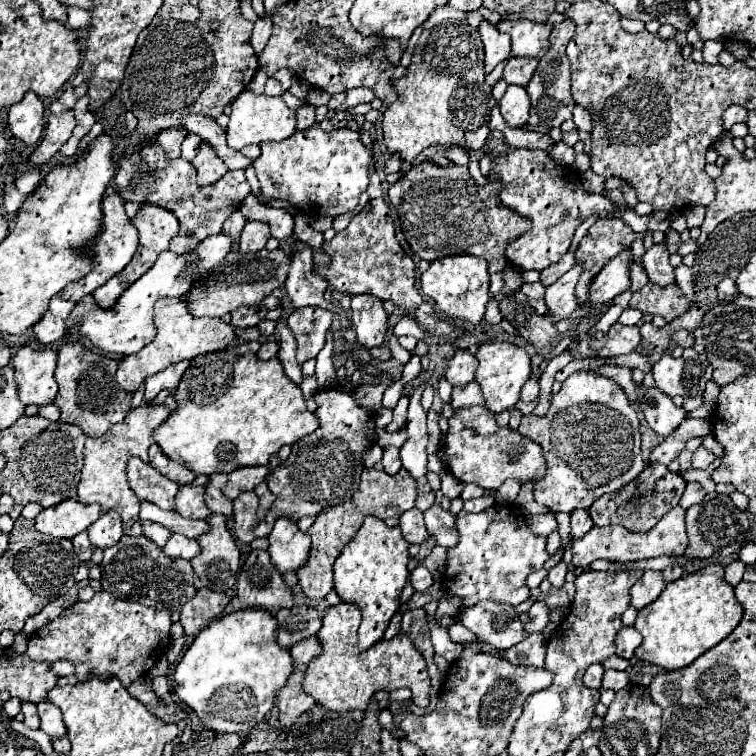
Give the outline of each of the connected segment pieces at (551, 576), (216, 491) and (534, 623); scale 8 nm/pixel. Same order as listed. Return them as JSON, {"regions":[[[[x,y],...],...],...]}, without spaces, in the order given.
{"regions":[[[[564,559],[562,561],[558,561],[552,569],[550,569],[550,573],[548,573],[548,581],[552,583],[552,587],[560,587],[560,585],[564,585],[564,575],[568,573],[568,567],[566,567],[566,563],[564,563]]],[[[212,473],[208,475],[208,483],[204,485],[206,493],[204,493],[204,499],[206,499],[206,505],[212,513],[222,513],[222,515],[230,515],[232,513],[232,501],[228,501],[224,495],[222,495],[222,487],[224,487],[224,479],[228,479],[224,473]]],[[[534,601],[528,615],[530,615],[530,621],[524,623],[524,629],[530,631],[530,633],[542,633],[542,629],[548,623],[548,615],[550,615],[550,609],[546,607],[546,603],[544,601]]]]}

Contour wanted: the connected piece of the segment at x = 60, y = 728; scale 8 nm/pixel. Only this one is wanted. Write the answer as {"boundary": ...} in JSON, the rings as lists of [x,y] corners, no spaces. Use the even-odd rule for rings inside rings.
{"boundary":[[[50,701],[48,703],[38,703],[38,715],[40,715],[40,721],[42,721],[40,729],[46,731],[52,741],[68,735],[68,729],[64,727],[60,711]]]}

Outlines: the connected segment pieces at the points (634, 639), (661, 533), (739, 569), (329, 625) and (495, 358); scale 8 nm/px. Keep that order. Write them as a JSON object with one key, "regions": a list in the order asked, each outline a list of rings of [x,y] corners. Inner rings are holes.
{"regions":[[[[622,627],[616,633],[616,655],[618,657],[630,659],[638,645],[640,645],[640,633],[634,627]]],[[[674,507],[668,511],[654,529],[648,533],[632,533],[624,529],[622,525],[608,525],[608,527],[592,527],[584,537],[574,539],[574,559],[572,563],[576,567],[588,567],[596,559],[610,559],[610,561],[638,561],[638,559],[648,559],[648,557],[658,557],[658,555],[682,555],[688,537],[686,537],[686,527],[684,527],[684,509]]],[[[734,561],[734,563],[730,563],[728,567],[726,567],[726,581],[728,583],[732,583],[732,587],[734,585],[738,585],[740,581],[742,581],[742,573],[744,573],[744,563],[742,561]]],[[[338,603],[324,613],[322,629],[318,631],[318,639],[322,641],[322,655],[316,657],[306,669],[304,691],[308,691],[316,699],[316,703],[322,703],[332,711],[364,711],[374,691],[394,691],[400,687],[408,687],[412,691],[412,703],[418,707],[428,707],[430,677],[426,671],[426,661],[414,647],[410,637],[406,633],[398,633],[390,641],[378,641],[368,651],[360,651],[357,631],[361,619],[360,607],[354,603]]],[[[484,343],[480,345],[476,359],[480,361],[476,369],[476,381],[484,395],[484,405],[490,413],[500,413],[512,409],[520,399],[522,385],[530,379],[530,355],[526,349],[514,343]]]]}

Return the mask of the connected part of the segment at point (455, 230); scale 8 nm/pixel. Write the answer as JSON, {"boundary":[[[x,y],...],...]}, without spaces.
{"boundary":[[[422,161],[390,185],[388,197],[398,211],[406,241],[420,259],[434,261],[438,257],[466,253],[484,257],[490,273],[496,273],[508,263],[504,253],[508,243],[516,241],[532,227],[530,219],[520,217],[516,211],[500,203],[500,191],[502,185],[496,179],[494,183],[486,181],[486,185],[476,185],[468,167],[454,163],[442,167],[432,161]]]}

